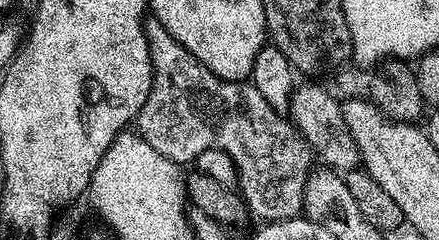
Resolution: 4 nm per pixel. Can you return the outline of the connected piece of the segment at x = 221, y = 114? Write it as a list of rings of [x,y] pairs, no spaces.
[[[154,18],[148,19],[143,29],[147,35],[149,58],[155,69],[149,98],[145,98],[145,106],[141,106],[137,117],[137,131],[141,139],[149,142],[157,154],[165,154],[165,158],[180,166],[190,165],[197,154],[205,154],[205,150],[220,148],[235,163],[237,192],[252,217],[255,215],[259,222],[296,219],[303,212],[303,192],[313,169],[311,145],[288,119],[275,112],[251,82],[217,78],[217,74],[193,58],[193,54],[189,54],[189,50],[185,50],[185,46],[173,39],[169,30],[165,30],[165,26]]]

